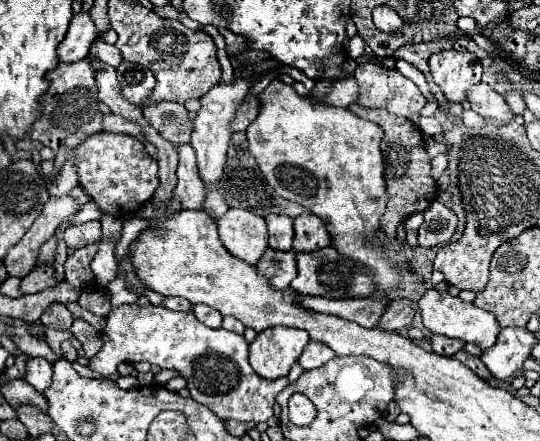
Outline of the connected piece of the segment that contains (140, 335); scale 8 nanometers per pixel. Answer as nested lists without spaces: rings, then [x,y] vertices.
[[[120,305],[106,317],[102,349],[90,359],[90,369],[104,377],[114,375],[120,363],[148,361],[162,369],[174,369],[188,381],[192,399],[206,405],[222,421],[260,423],[274,415],[274,399],[288,385],[286,377],[268,381],[254,373],[248,363],[248,343],[242,335],[226,329],[210,329],[192,311],[178,313],[166,307]]]

